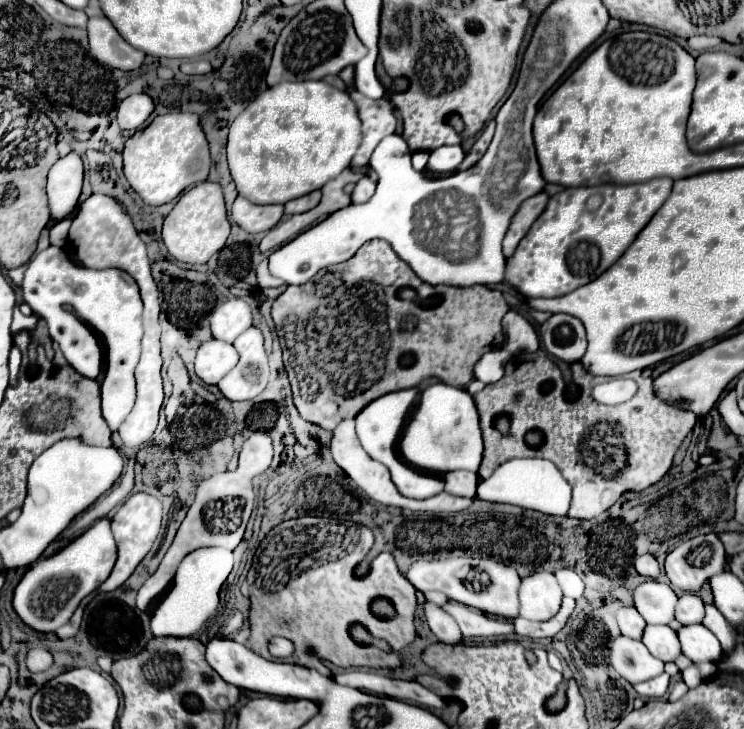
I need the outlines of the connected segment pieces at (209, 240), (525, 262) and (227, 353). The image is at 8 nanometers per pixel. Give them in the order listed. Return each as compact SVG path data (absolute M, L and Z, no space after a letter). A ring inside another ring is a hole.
M200 182L188 192L180 196L172 212L164 218L162 228L162 240L168 248L168 252L178 260L186 264L206 264L212 254L216 254L230 234L230 222L226 218L224 208L224 196L220 184L214 182Z
M654 178L642 184L602 184L602 186L566 188L558 194L554 194L544 212L536 218L528 234L522 238L518 248L510 258L506 258L506 270L504 270L504 282L514 286L524 298L556 298L564 296L586 282L598 278L604 270L608 270L632 244L632 240L638 236L638 232L650 222L654 212L664 204L672 190L674 180L672 178ZM590 198L600 198L600 204L592 208L588 204Z
M208 340L198 348L194 370L206 384L218 384L238 362L238 352L222 340Z

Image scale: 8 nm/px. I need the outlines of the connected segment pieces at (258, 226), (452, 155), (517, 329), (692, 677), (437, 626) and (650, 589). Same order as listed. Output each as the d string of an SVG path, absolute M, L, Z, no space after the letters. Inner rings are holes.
M238 196L232 204L232 220L246 232L268 232L278 224L284 214L284 206L256 206L246 198Z
M440 146L430 152L426 170L434 174L448 174L454 172L462 160L464 160L464 152L460 146Z
M510 310L504 318L502 318L502 328L506 334L506 350L508 352L536 352L538 350L538 336L532 328L532 324L520 316L518 312Z
M690 666L690 668L686 668L686 670L682 672L682 680L686 682L686 686L688 686L688 688L694 688L694 686L698 686L698 684L702 682L702 678L700 678L700 672L696 670L696 666Z
M426 602L424 604L424 614L426 614L430 630L438 636L440 642L458 644L462 640L462 634L460 634L460 628L458 628L456 620L444 608L440 608L434 602Z
M648 580L634 590L634 606L648 624L670 624L678 596L668 584Z

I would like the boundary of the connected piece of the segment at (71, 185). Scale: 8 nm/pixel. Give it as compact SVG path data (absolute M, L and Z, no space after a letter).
M74 152L60 158L52 166L48 174L48 202L54 220L70 216L70 212L76 208L82 190L82 176L84 176L82 160Z

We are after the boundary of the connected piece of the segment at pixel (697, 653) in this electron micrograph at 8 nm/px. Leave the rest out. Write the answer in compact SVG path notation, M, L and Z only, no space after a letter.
M702 624L682 626L678 630L678 638L682 644L682 654L688 656L694 664L696 662L718 662L724 654L716 636Z

